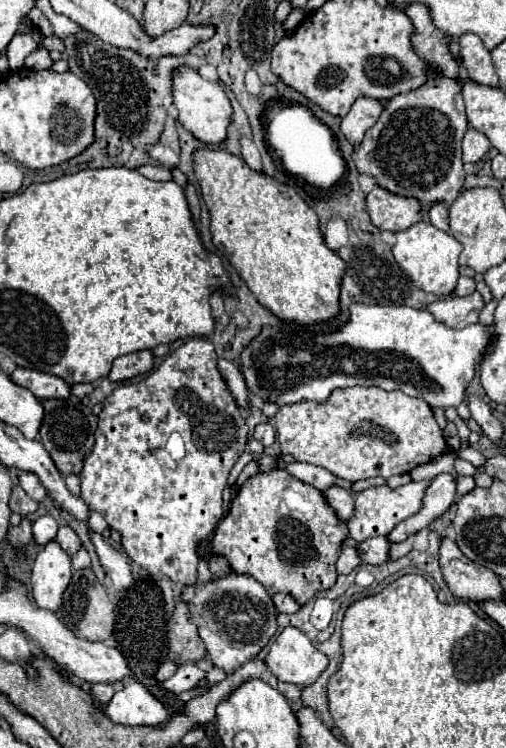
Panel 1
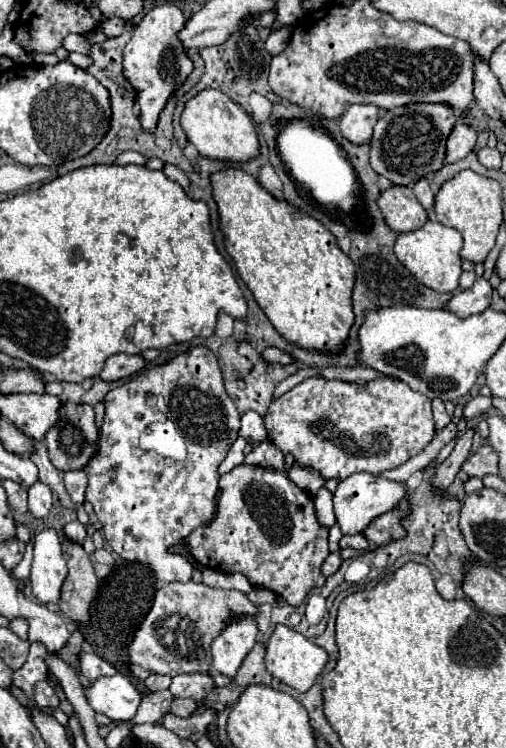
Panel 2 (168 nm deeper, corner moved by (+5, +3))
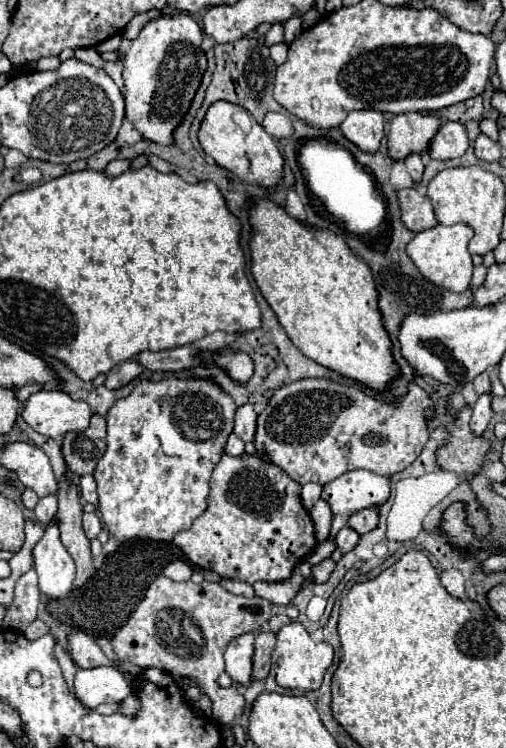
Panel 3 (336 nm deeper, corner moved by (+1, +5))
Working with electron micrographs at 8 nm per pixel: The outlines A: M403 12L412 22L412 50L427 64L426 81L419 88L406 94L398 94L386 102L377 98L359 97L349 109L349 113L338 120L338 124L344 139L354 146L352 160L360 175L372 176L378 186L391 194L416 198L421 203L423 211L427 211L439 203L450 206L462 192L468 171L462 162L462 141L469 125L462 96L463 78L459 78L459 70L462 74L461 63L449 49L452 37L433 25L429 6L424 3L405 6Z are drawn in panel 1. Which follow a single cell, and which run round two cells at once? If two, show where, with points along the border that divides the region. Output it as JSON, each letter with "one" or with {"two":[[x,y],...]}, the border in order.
{"A":{"two":[[383,102],[382,110],[377,119],[363,135],[358,145],[354,147]]}}

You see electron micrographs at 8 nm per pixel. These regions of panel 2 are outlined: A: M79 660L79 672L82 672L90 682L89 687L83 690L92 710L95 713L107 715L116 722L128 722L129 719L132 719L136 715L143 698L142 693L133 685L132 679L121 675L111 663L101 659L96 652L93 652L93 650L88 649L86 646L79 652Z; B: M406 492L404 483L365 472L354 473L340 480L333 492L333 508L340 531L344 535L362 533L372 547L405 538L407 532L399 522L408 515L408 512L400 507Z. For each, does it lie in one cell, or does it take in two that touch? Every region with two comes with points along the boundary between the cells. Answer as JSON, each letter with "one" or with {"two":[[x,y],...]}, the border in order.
{"A":{"two":[[117,672],[93,678],[89,681]]},"B":{"two":[[399,507],[397,506],[378,514],[362,532]]}}

